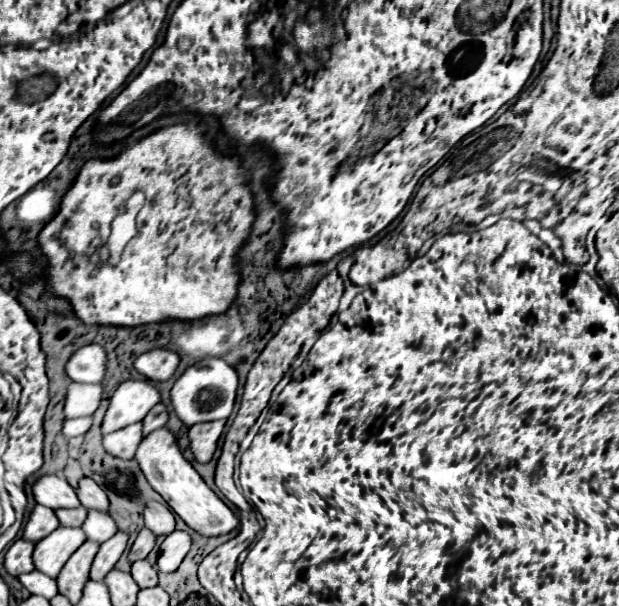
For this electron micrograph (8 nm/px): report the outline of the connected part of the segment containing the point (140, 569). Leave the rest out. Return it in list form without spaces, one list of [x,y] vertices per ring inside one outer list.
[[[144,559],[144,561],[136,561],[132,565],[132,577],[136,579],[136,583],[144,589],[144,587],[156,587],[158,585],[158,573],[156,569]]]

